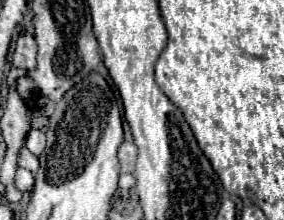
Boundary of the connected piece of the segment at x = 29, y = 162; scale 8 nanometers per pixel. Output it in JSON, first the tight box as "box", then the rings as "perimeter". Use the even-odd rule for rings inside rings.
{"box":[19,148,39,174],"perimeter":[[[21,148],[21,152],[19,152],[19,166],[21,168],[27,168],[27,170],[31,170],[33,174],[39,170],[39,160],[37,160],[37,156],[33,156],[27,148]]]}

